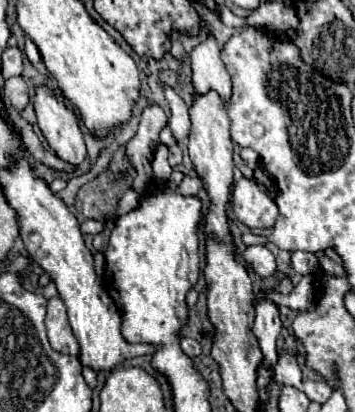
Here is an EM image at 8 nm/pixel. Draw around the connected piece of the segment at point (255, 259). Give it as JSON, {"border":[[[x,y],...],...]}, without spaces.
{"border":[[[247,246],[241,252],[241,258],[245,260],[245,264],[261,278],[273,276],[277,272],[277,264],[275,264],[275,256],[265,248],[265,246]]]}

